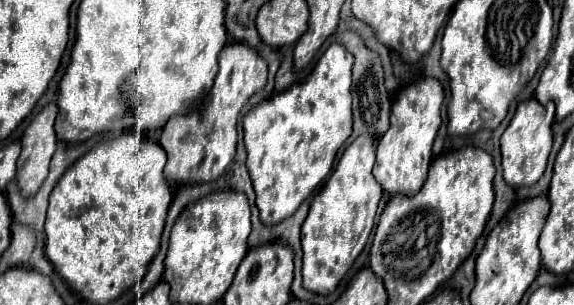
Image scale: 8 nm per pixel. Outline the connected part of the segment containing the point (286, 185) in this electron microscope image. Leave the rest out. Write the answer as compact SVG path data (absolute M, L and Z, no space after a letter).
M331 44L331 46L323 52L323 56L319 58L319 62L317 62L313 74L311 74L305 82L295 84L295 86L291 86L289 90L285 90L285 92L281 92L281 94L275 94L275 96L271 96L269 100L257 104L257 106L251 108L251 110L247 112L247 116L243 118L245 150L247 150L247 170L249 170L249 176L251 176L255 194L257 194L257 208L259 208L259 218L261 218L263 224L279 224L281 220L293 216L295 210L301 206L301 202L303 202L303 200L327 178L327 174L331 172L333 160L335 160L335 156L337 156L337 150L341 148L341 144L343 144L343 142L347 140L347 136L351 134L351 92L349 92L349 88L351 88L351 62L353 62L353 58L351 58L351 54L347 54L347 52L343 50L343 46Z

